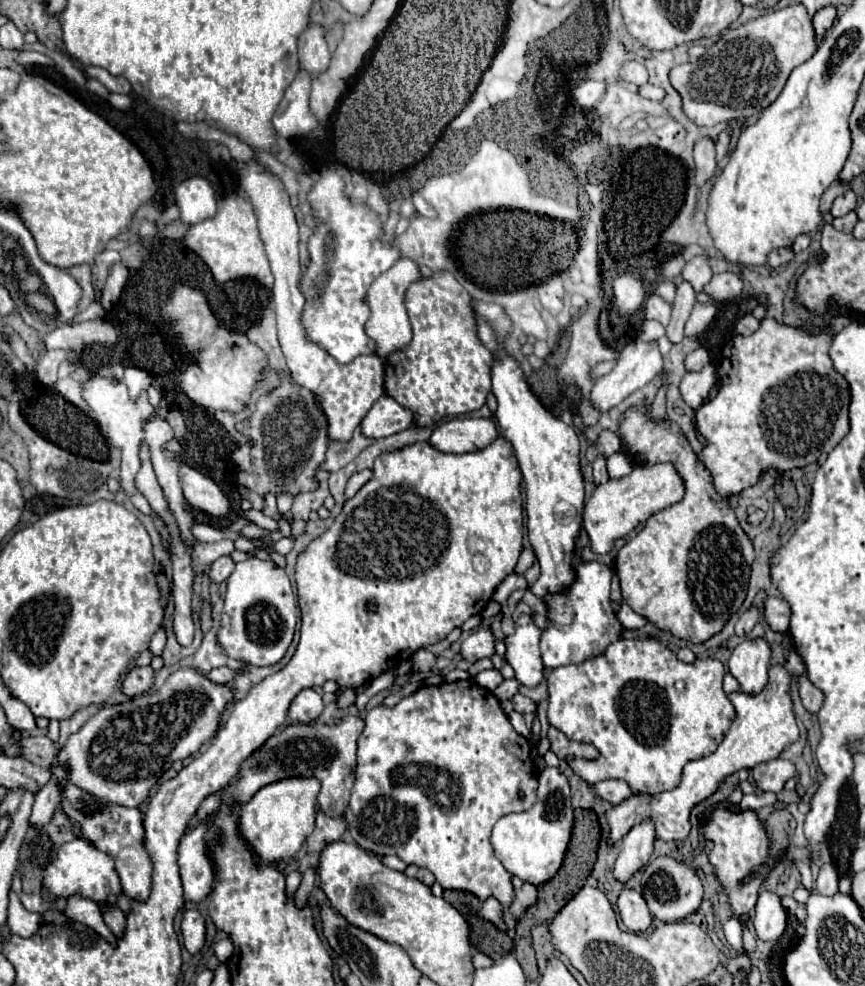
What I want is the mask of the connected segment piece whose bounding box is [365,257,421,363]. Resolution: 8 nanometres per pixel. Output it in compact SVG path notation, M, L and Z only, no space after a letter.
M401 257L391 269L381 273L365 293L365 301L371 309L371 317L365 323L365 333L375 341L375 345L377 345L375 353L383 359L384 363L387 362L387 355L391 351L395 351L411 341L411 325L407 319L407 311L403 307L403 295L405 295L407 285L419 277L421 277L421 273L419 273L417 263L407 257Z

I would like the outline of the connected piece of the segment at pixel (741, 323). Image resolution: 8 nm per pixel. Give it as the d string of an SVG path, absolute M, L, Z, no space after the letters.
M747 313L747 315L743 315L743 317L737 321L735 331L741 333L741 335L751 335L757 327L759 327L759 321L757 321L751 313Z

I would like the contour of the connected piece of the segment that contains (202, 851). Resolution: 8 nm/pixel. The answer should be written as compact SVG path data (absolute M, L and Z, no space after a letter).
M201 823L187 831L179 841L177 863L183 881L183 899L201 903L213 889L213 863L205 843L207 825Z

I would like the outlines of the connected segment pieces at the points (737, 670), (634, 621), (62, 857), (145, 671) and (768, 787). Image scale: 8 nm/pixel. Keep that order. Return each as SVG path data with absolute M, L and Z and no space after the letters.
M767 639L741 641L729 659L729 673L739 681L743 693L759 693L767 683L771 645Z
M621 603L621 609L619 609L619 613L617 613L617 619L621 621L621 625L625 627L625 629L639 629L639 627L643 627L647 621L641 617L641 615L637 615L627 603Z
M75 839L71 843L65 843L57 851L57 859L51 865L47 865L43 871L43 887L53 897L69 897L73 893L83 893L95 903L101 903L101 901L115 903L115 895L121 891L121 883L119 883L119 875L115 871L113 859L107 853L97 851L85 839Z
M133 667L123 677L123 693L127 697L139 697L153 687L153 671L151 667Z
M773 759L753 767L753 779L761 791L783 791L787 779L795 775L795 765L785 759Z

